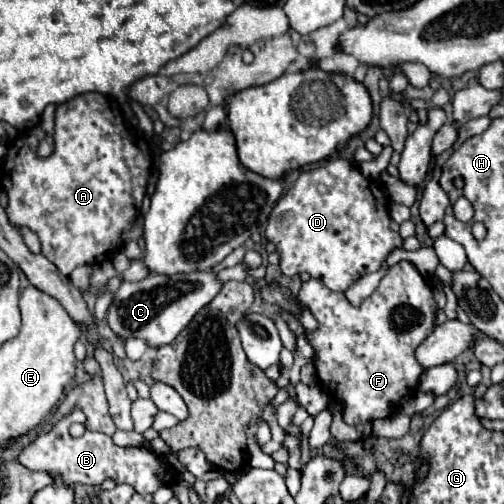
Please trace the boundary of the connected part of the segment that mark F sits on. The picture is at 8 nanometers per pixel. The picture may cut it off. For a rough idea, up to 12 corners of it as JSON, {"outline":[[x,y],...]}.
{"outline":[[399,262],[359,308],[319,280],[299,300],[343,420],[415,394],[433,288]]}

